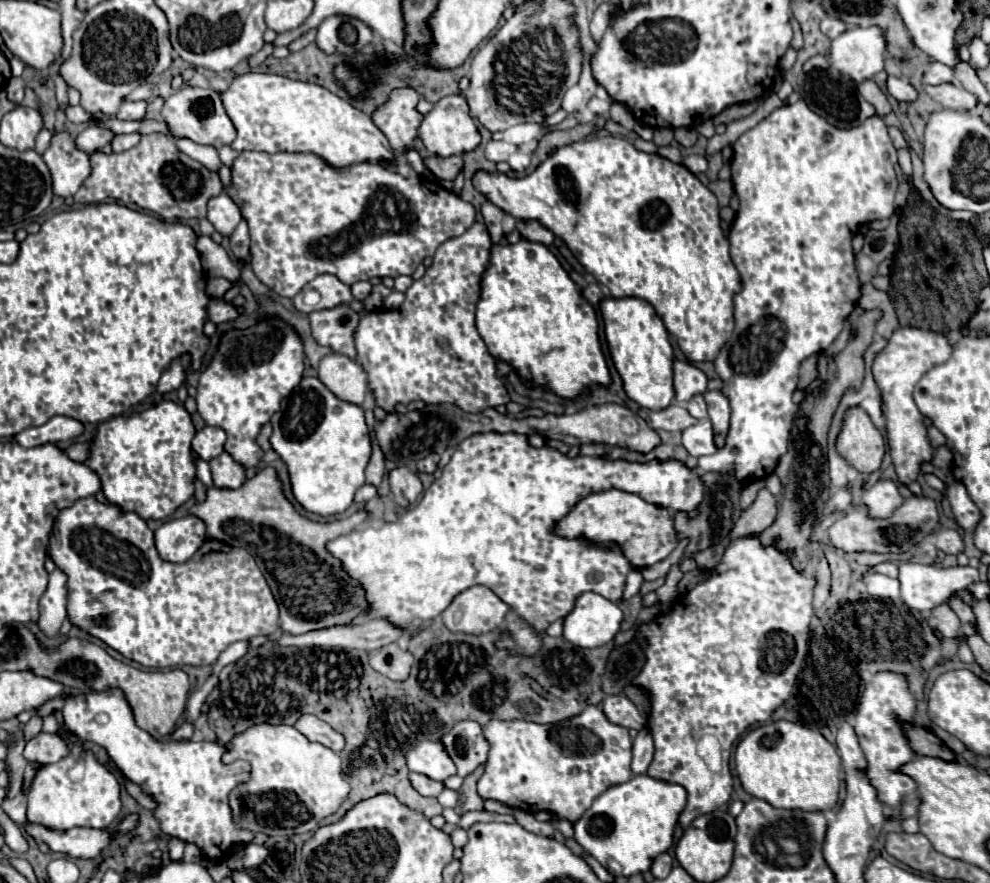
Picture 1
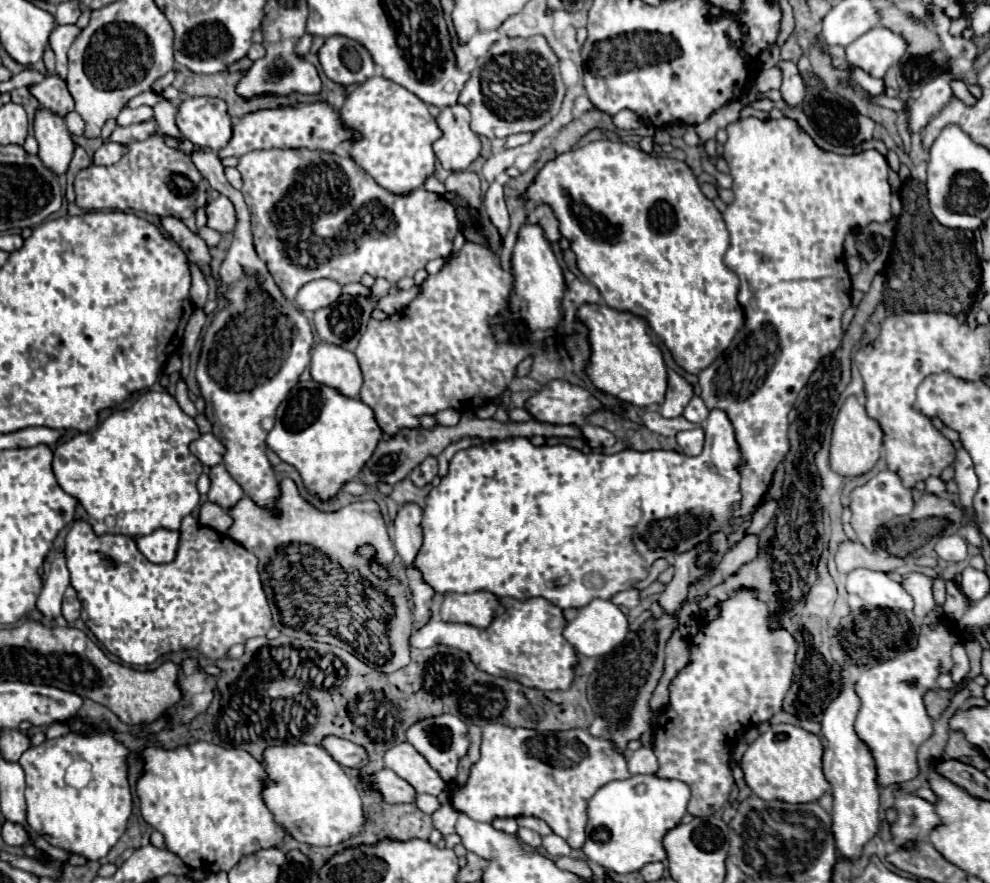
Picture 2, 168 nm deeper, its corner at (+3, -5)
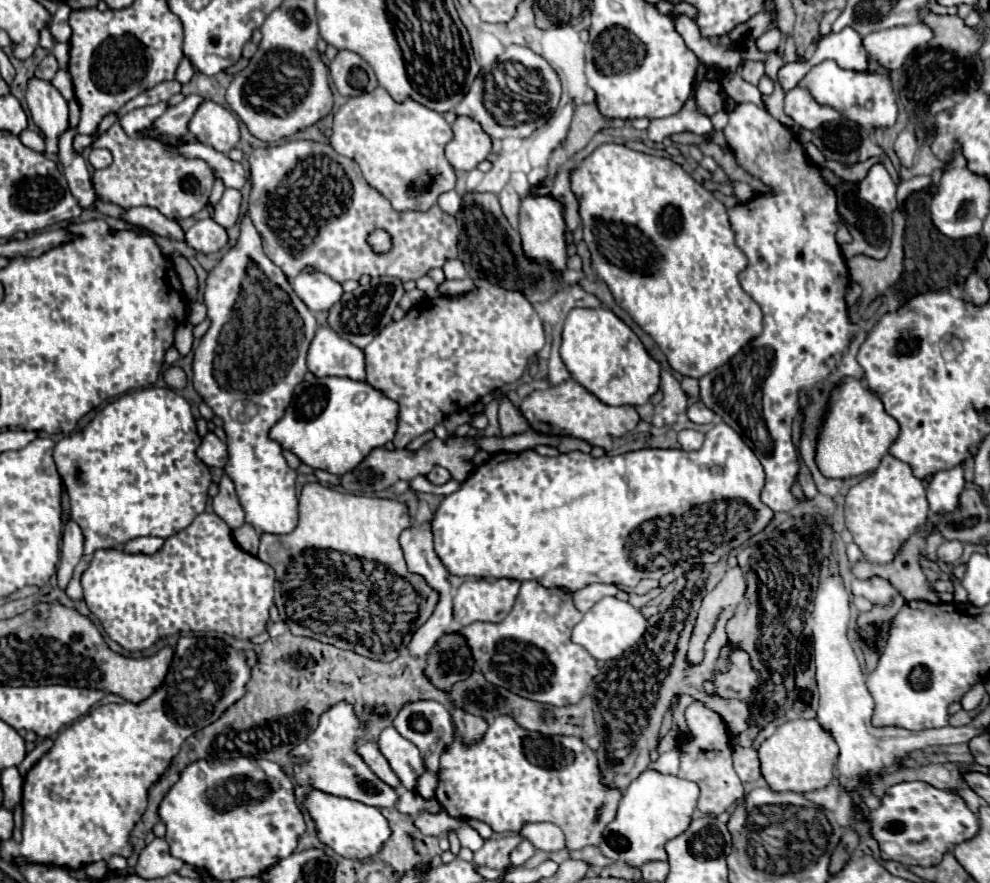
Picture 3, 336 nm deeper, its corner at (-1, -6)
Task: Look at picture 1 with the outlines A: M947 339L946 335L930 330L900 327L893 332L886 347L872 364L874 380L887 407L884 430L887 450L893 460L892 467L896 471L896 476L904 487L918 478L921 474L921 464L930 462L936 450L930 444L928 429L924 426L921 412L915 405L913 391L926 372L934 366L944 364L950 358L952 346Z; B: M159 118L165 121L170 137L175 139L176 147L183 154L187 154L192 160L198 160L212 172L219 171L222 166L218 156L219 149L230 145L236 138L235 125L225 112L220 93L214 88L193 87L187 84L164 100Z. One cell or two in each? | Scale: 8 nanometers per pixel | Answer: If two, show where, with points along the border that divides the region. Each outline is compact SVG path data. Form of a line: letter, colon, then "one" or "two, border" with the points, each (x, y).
A: one
B: two, border (175, 139), (187, 137), (196, 143), (211, 145), (217, 151)

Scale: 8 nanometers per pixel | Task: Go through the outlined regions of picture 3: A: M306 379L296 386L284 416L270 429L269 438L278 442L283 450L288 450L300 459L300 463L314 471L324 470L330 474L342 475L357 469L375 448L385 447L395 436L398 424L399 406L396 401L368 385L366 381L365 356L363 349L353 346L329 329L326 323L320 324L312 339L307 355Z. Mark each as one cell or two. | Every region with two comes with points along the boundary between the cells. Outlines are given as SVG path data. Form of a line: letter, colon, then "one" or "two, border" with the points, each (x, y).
A: two, border (309, 375), (316, 377), (336, 375), (364, 381)

